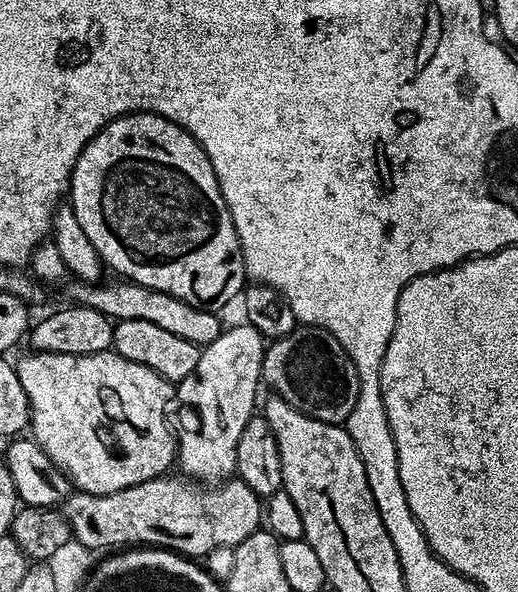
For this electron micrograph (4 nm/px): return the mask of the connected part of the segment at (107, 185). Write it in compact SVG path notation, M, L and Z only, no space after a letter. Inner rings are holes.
M131 112L130 115L116 118L108 126L100 129L88 142L88 146L84 146L84 150L76 162L74 173L70 179L68 202L74 207L76 222L80 222L84 234L88 234L92 246L96 246L96 254L100 254L103 265L109 271L111 268L114 274L119 277L135 284L142 284L152 290L167 292L197 308L209 308L211 310L222 310L222 307L229 300L235 299L234 301L237 301L240 293L247 287L246 262L242 259L236 226L232 222L230 211L224 202L224 194L220 190L218 179L212 170L212 162L206 151L192 138L192 134L188 134L168 118L157 116L151 112Z

